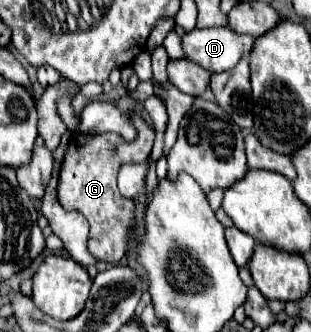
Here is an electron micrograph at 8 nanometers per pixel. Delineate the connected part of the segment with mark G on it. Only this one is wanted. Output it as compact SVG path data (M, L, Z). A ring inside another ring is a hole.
M134 114L132 120L138 130L138 138L134 138L132 142L112 132L96 134L92 138L72 134L58 184L58 196L60 202L64 202L64 208L80 210L90 224L90 240L88 240L90 252L94 254L96 260L108 264L116 264L124 258L130 246L128 230L134 218L132 200L128 200L126 204L126 198L118 190L118 170L124 162L132 162L132 164L146 162L154 144L154 130L148 126L148 122L140 114Z

